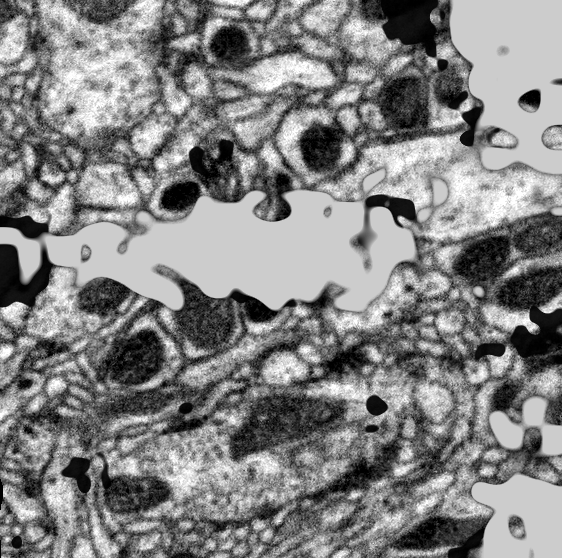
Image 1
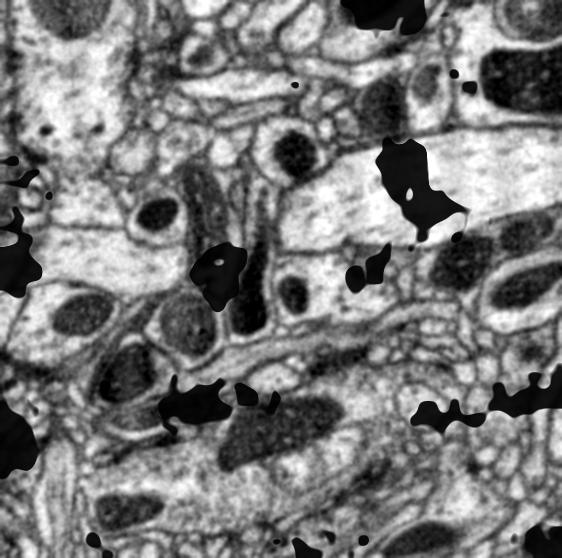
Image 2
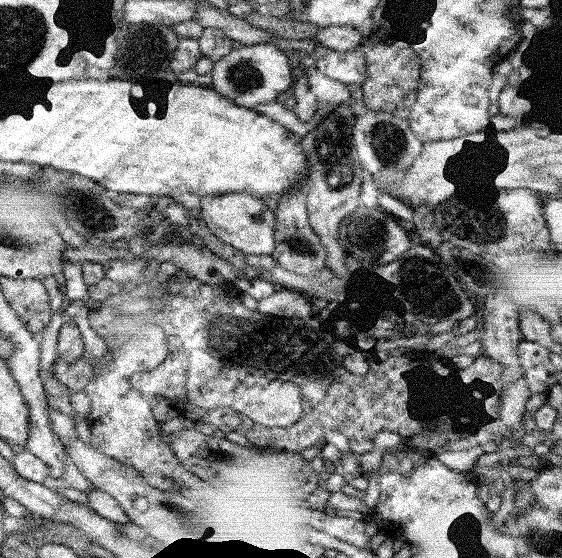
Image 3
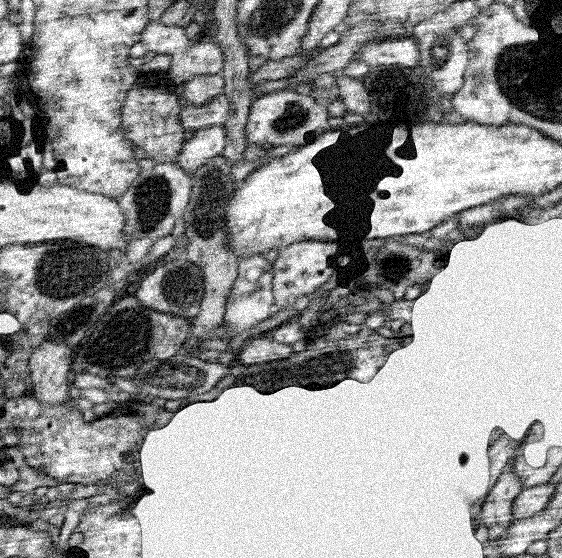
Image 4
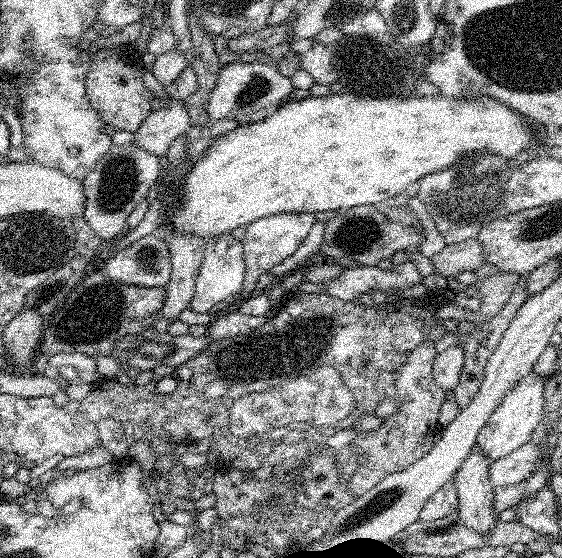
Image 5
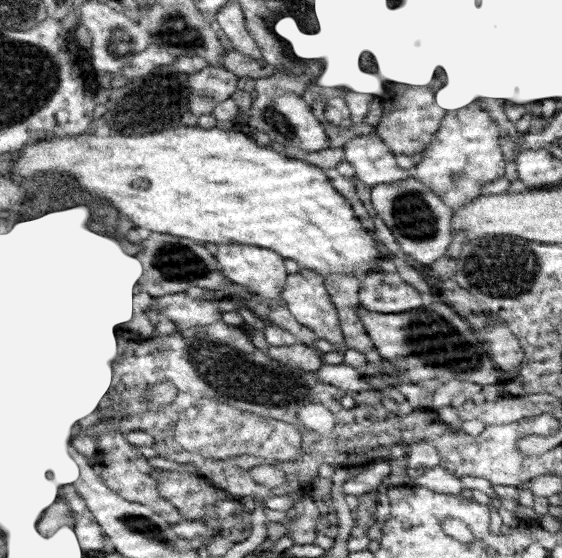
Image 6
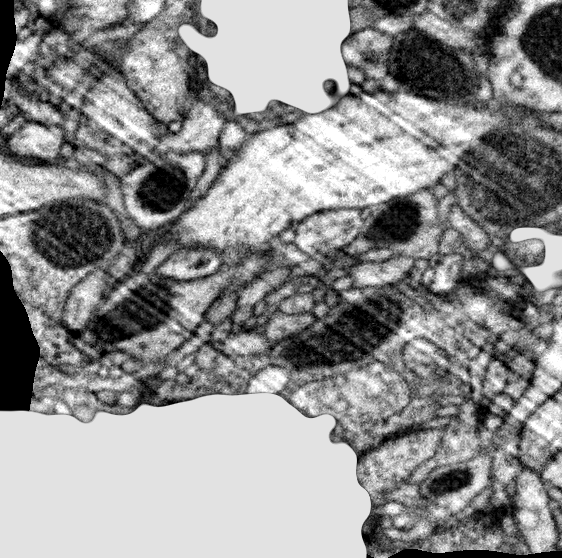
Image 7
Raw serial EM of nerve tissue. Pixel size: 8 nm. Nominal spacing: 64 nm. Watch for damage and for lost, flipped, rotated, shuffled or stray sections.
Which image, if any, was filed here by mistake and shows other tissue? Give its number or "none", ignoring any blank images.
none

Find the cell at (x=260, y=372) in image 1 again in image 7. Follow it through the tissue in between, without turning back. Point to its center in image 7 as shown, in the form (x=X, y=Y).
(x=280, y=327)

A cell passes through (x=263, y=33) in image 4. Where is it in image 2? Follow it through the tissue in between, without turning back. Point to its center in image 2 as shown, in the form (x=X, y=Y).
(x=258, y=33)

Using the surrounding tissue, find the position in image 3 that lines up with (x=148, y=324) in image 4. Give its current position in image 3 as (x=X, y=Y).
(x=399, y=274)

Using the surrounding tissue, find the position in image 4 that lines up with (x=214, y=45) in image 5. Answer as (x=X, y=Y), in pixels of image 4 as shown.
(x=249, y=73)

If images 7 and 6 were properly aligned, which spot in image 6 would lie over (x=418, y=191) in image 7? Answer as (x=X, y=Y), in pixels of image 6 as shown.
(x=160, y=229)

